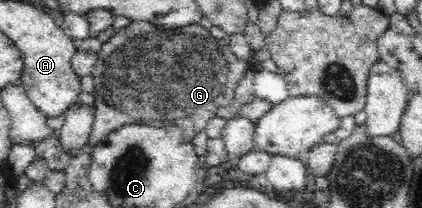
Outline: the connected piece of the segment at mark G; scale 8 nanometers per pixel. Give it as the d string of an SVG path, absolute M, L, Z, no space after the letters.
M132 20L126 27L116 30L114 35L110 37L110 40L101 45L97 61L94 62L93 72L90 74L93 79L94 87L91 92L94 120L86 144L93 147L108 133L114 132L122 125L127 124L149 125L154 128L178 127L182 131L182 140L190 142L195 134L204 130L206 124L213 116L217 115L217 111L221 107L224 107L233 101L238 80L243 78L243 75L248 69L248 62L238 59L238 57L230 51L228 46L221 47L219 40L214 39L214 37L210 35L210 31L202 27L199 23L180 28L166 28L160 27L158 24L147 23L144 20Z

